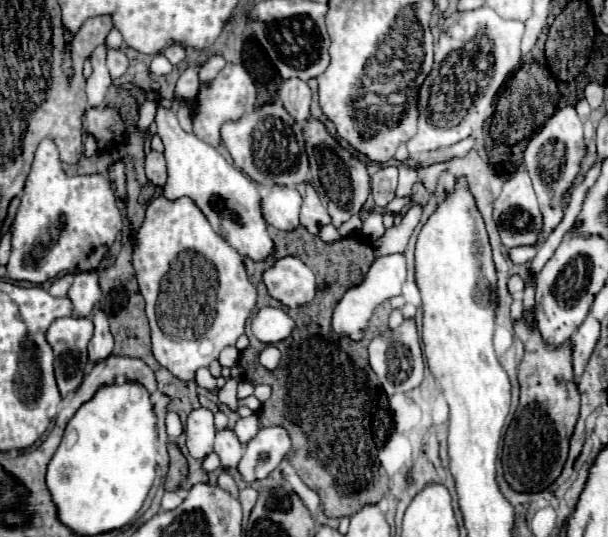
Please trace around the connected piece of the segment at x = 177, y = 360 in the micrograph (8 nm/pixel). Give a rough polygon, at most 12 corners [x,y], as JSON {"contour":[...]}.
{"contour":[[189,197],[147,205],[133,247],[153,355],[193,381],[257,303]]}

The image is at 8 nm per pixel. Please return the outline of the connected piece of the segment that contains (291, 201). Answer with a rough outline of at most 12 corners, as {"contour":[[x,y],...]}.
{"contour":[[273,185],[261,199],[269,225],[293,231],[303,199],[295,187]]}

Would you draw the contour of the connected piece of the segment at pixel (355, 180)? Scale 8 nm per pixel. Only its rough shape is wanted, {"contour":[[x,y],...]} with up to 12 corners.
{"contour":[[309,117],[309,181],[333,225],[357,215],[367,167]]}

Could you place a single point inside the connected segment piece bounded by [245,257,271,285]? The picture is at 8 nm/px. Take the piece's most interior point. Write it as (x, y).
(254, 268)

